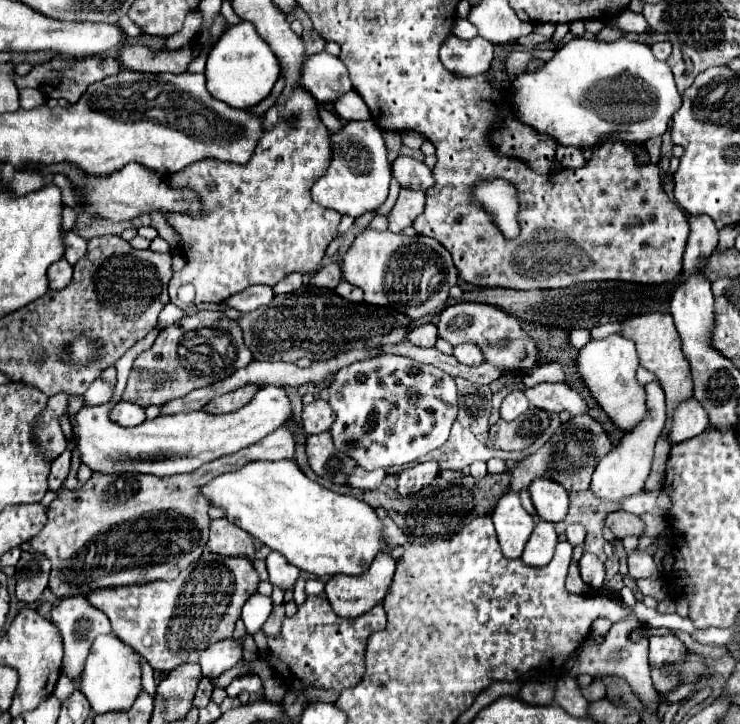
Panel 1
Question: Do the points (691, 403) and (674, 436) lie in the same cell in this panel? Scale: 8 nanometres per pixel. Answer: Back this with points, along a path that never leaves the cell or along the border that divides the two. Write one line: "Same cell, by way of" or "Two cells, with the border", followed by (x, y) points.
Same cell, by way of (683, 419)

